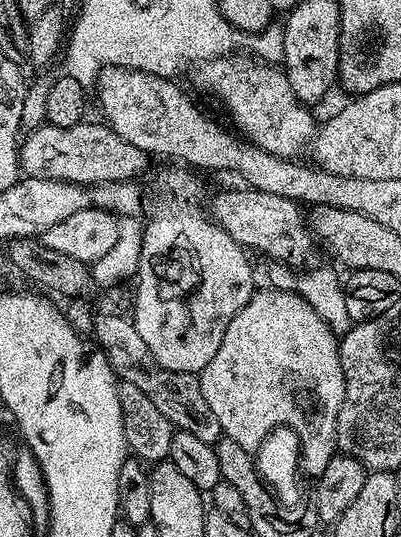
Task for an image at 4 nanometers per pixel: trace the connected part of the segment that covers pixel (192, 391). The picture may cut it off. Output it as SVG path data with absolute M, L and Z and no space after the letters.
M98 314L94 321L92 338L96 346L104 352L118 380L137 386L157 406L159 413L163 413L163 417L173 423L176 430L192 433L202 441L214 445L223 438L219 420L215 418L215 413L211 413L203 397L200 378L191 373L168 371L158 365L151 357L151 349L147 349L143 337L139 337L139 329L133 324L132 318Z

